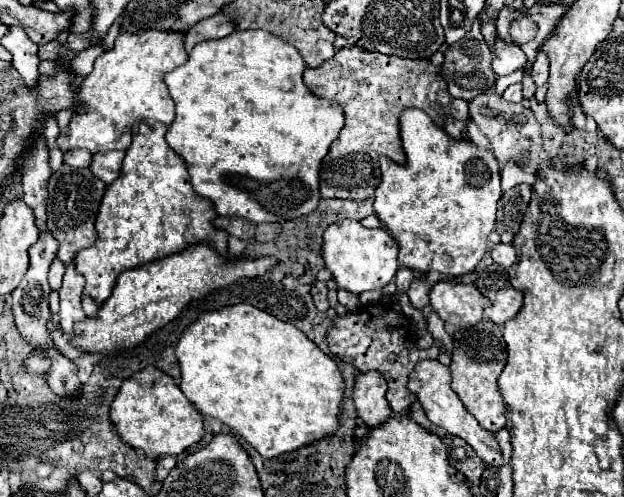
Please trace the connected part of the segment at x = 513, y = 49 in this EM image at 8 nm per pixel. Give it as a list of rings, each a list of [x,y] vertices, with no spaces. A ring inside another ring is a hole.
[[[498,39],[496,55],[492,61],[492,69],[496,71],[496,75],[510,75],[524,67],[526,67],[526,55],[522,53],[522,49],[514,43],[504,43]]]

